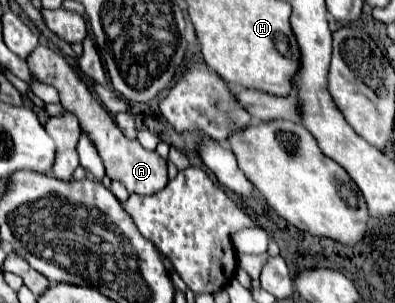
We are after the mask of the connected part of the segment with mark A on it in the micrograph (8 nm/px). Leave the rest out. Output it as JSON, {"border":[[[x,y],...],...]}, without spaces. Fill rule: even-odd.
{"border":[[[39,45],[27,57],[27,65],[29,65],[31,73],[35,73],[39,77],[41,83],[53,85],[59,91],[59,99],[61,99],[63,109],[67,109],[69,113],[73,113],[79,119],[83,131],[89,133],[89,137],[93,139],[93,143],[95,143],[95,147],[97,147],[97,151],[99,151],[99,155],[101,155],[101,159],[105,163],[107,175],[111,179],[119,179],[127,187],[129,193],[141,193],[141,195],[153,195],[153,193],[161,191],[167,185],[167,181],[169,181],[167,159],[159,157],[155,151],[143,149],[137,139],[127,139],[121,133],[121,129],[117,127],[117,123],[111,119],[111,115],[107,113],[107,109],[91,93],[91,89],[87,87],[87,83],[81,81],[75,75],[75,71],[67,65],[67,61],[63,57],[59,57],[49,47]]]}

